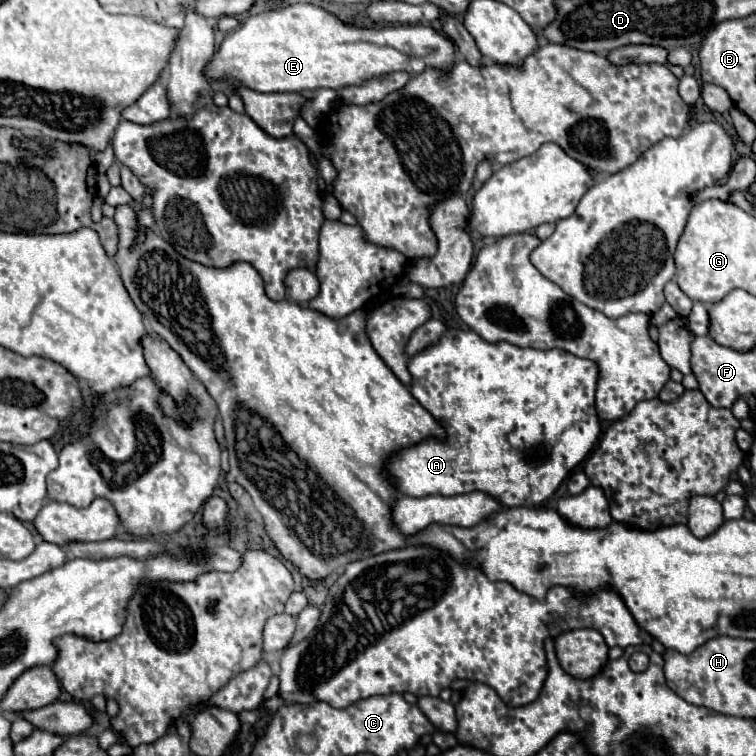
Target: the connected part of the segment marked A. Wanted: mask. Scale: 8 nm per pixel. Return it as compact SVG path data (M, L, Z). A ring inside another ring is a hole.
M447 330L433 346L409 360L413 374L411 394L445 428L445 444L425 440L391 456L387 472L397 480L397 490L407 496L457 496L481 490L501 500L503 506L537 506L545 502L567 474L581 464L599 440L601 426L595 410L599 370L593 360L577 358L565 350L519 348L509 342L485 342L473 330Z

